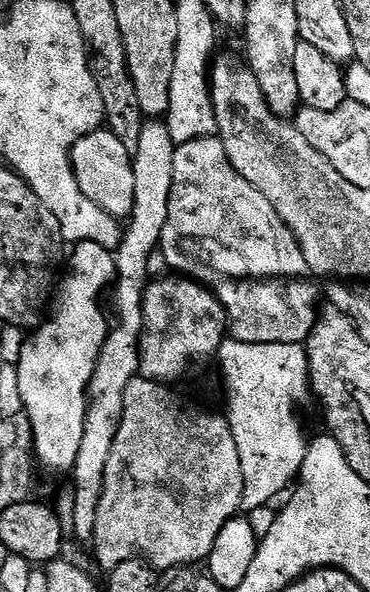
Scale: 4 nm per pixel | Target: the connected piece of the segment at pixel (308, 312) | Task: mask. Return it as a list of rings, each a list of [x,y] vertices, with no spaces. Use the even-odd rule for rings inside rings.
[[[220,136],[203,137],[195,139],[191,143],[183,143],[177,146],[175,151],[175,179],[171,183],[167,223],[163,223],[159,252],[165,256],[165,264],[174,274],[194,278],[217,296],[219,303],[225,308],[227,329],[232,340],[242,341],[243,343],[291,343],[292,345],[300,345],[307,340],[313,330],[313,324],[317,321],[319,312],[319,300],[317,301],[319,285],[313,274],[309,272],[301,244],[297,242],[295,235],[287,227],[287,223],[283,223],[283,219],[279,219],[279,211],[275,211],[275,207],[271,207],[271,199],[267,199],[267,195],[263,195],[263,191],[251,187],[251,183],[247,183],[247,179],[243,179],[243,175],[239,175],[239,171],[235,171]]]

